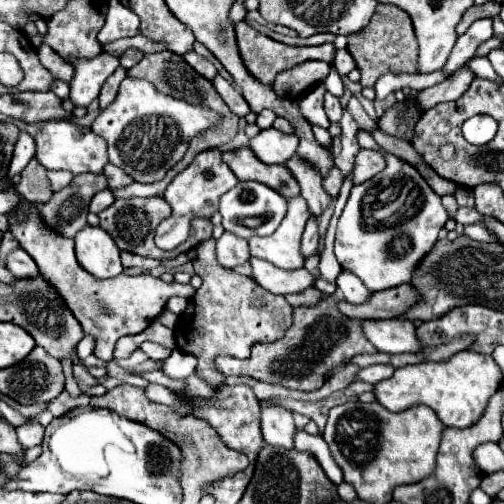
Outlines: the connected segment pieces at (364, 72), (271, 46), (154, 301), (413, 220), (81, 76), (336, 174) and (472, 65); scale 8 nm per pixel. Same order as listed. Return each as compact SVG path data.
M378 5L378 11L374 13L370 25L366 25L358 35L348 37L350 55L354 57L358 69L360 69L360 85L362 87L374 87L374 83L384 73L416 73L418 71L418 47L416 47L416 35L412 29L410 15L396 5Z
M246 21L236 23L236 43L238 43L238 51L240 51L242 63L248 69L248 73L268 87L272 87L274 77L284 69L290 69L302 61L308 61L308 59L320 59L326 63L334 63L334 55L336 55L334 43L324 43L324 45L316 45L316 47L290 47L290 45L278 43L262 33L258 33Z
M24 197L18 199L16 207L6 213L10 223L10 233L20 243L20 247L36 261L42 277L56 289L56 293L64 299L66 307L72 311L74 317L78 317L78 323L82 325L84 335L92 335L96 339L94 355L98 359L110 361L114 353L114 345L124 335L136 335L144 331L158 313L166 307L168 299L174 295L190 299L194 295L192 285L180 285L180 283L164 283L158 277L152 277L150 273L142 275L118 275L114 279L96 279L90 273L86 273L76 257L74 257L74 239L60 235L40 215L38 207L30 207L24 221L18 221L16 215L20 211L28 209L28 201Z
M384 155L386 169L362 185L354 185L338 219L334 255L342 269L352 271L370 291L398 287L410 281L410 269L434 247L438 231L448 221L440 197L406 161Z
M100 53L94 59L70 61L70 63L76 69L74 79L70 81L70 99L74 107L88 107L98 97L102 83L120 65L118 57L108 53Z
M332 167L332 169L330 169L330 173L326 175L326 179L322 181L322 185L324 185L324 189L326 189L330 195L338 197L340 187L342 187L342 181L344 181L344 177L342 177L340 169L338 169L338 167Z
M474 55L474 57L472 57L470 61L466 61L460 69L468 69L468 71L472 71L476 77L482 77L482 79L490 79L490 81L502 83L502 81L498 79L498 75L494 73L494 69L492 69L492 65L490 65L490 61L488 61L486 55L482 55L482 57Z

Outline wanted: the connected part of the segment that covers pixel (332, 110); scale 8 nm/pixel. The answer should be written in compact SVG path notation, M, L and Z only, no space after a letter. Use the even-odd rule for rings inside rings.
M326 93L324 95L324 111L326 111L326 115L328 115L330 121L340 121L344 109L342 109L338 97L334 97L332 93Z

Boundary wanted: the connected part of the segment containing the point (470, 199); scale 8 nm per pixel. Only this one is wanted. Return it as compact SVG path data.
M460 187L456 193L454 193L456 201L460 207L474 207L474 195L472 195L472 189L468 187Z

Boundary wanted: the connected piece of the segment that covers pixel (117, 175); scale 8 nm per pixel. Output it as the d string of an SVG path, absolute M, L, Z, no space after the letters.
M110 163L106 165L104 175L108 179L108 189L122 189L122 187L128 187L130 183L134 183L132 177L128 177L122 169L118 169L118 167L110 165Z

